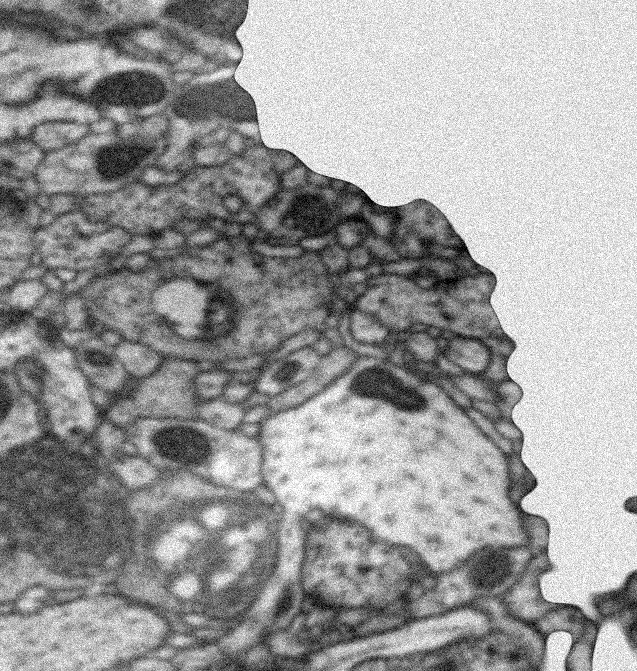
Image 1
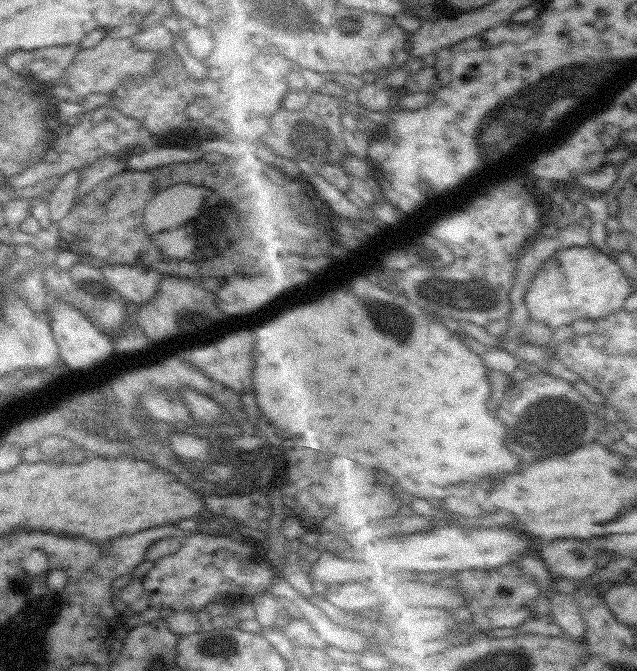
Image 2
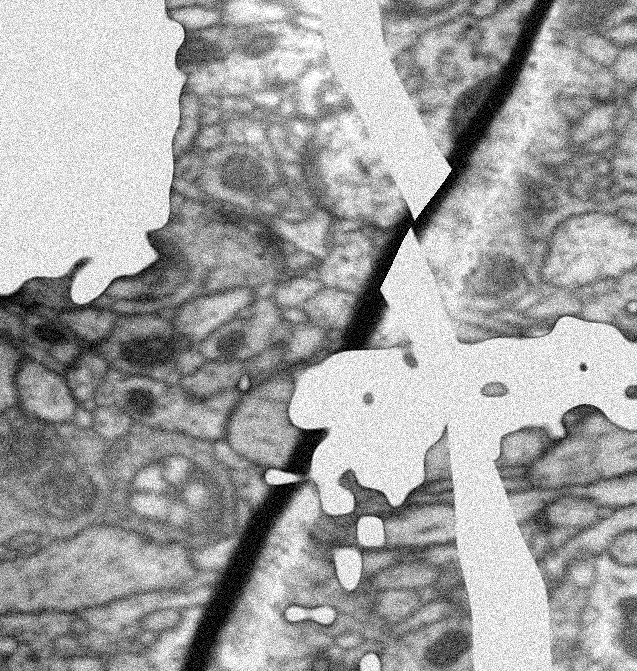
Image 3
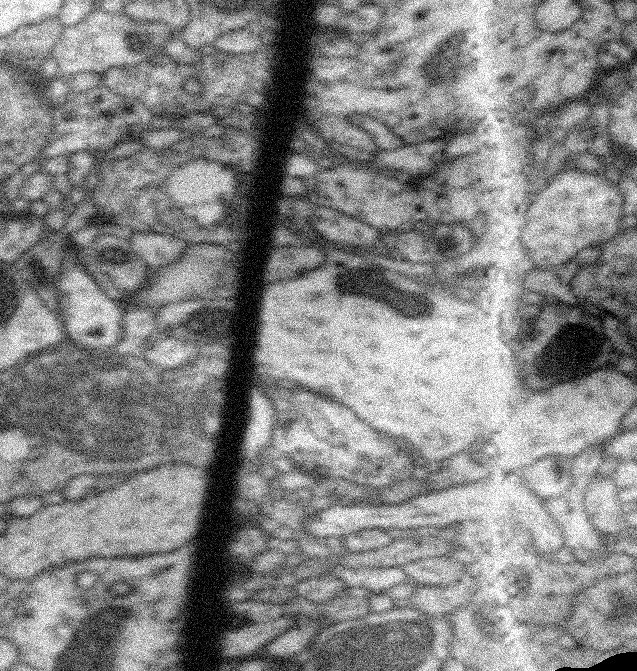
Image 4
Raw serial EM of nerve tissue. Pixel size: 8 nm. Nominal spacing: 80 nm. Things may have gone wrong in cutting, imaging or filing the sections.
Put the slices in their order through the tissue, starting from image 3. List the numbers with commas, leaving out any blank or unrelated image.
3, 2, 4, 1

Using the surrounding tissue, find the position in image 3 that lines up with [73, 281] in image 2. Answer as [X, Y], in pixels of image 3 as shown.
[25, 326]

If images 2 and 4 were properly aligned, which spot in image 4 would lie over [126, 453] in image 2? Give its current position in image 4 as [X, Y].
[165, 455]

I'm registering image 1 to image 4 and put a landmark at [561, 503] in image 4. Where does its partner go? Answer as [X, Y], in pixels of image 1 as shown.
[576, 654]

